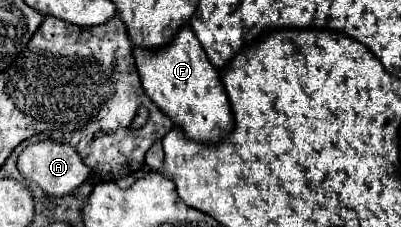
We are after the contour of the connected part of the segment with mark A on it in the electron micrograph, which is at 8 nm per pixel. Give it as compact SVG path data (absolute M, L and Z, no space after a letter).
M52 140L36 142L28 148L24 148L22 154L18 156L18 170L24 174L24 178L38 182L38 186L48 196L58 196L58 198L74 192L92 174L90 168L82 162L82 158L78 156L78 152L72 146L58 144L58 142L52 142Z

